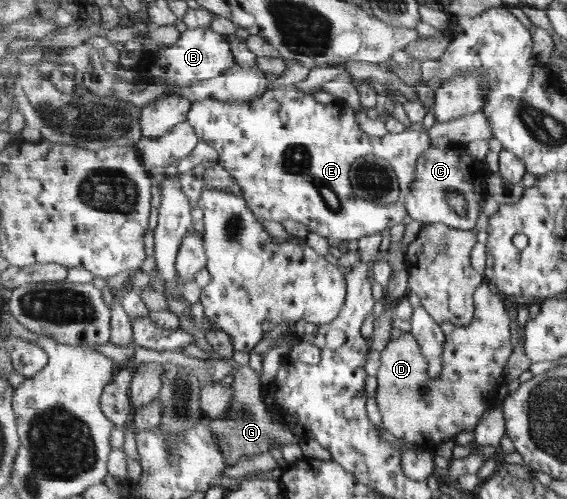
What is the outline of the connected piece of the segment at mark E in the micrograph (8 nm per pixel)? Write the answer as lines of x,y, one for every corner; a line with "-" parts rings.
295,87
269,89
263,95
249,102
223,102
217,99
194,102
187,121
191,126
194,126
197,134
200,135
200,140
204,140
216,149
219,164
235,179
237,185
241,188
242,197
259,220
266,219
277,223
291,220
301,223
306,226
309,232
327,239
328,245
331,247
338,247
341,244
347,245
351,240
359,241
361,238
374,236
378,233
388,234
393,226
401,224
405,220
405,216
408,216
407,197
411,193
412,183
416,182
417,161
421,154
431,147
432,139
428,131
407,130
403,133
403,136
405,136
403,150
387,150
389,146
385,146
387,144
385,136
370,136
361,131
357,120
355,120
355,110
347,102
337,100
331,105
324,106
321,102
317,102
311,93
305,93

